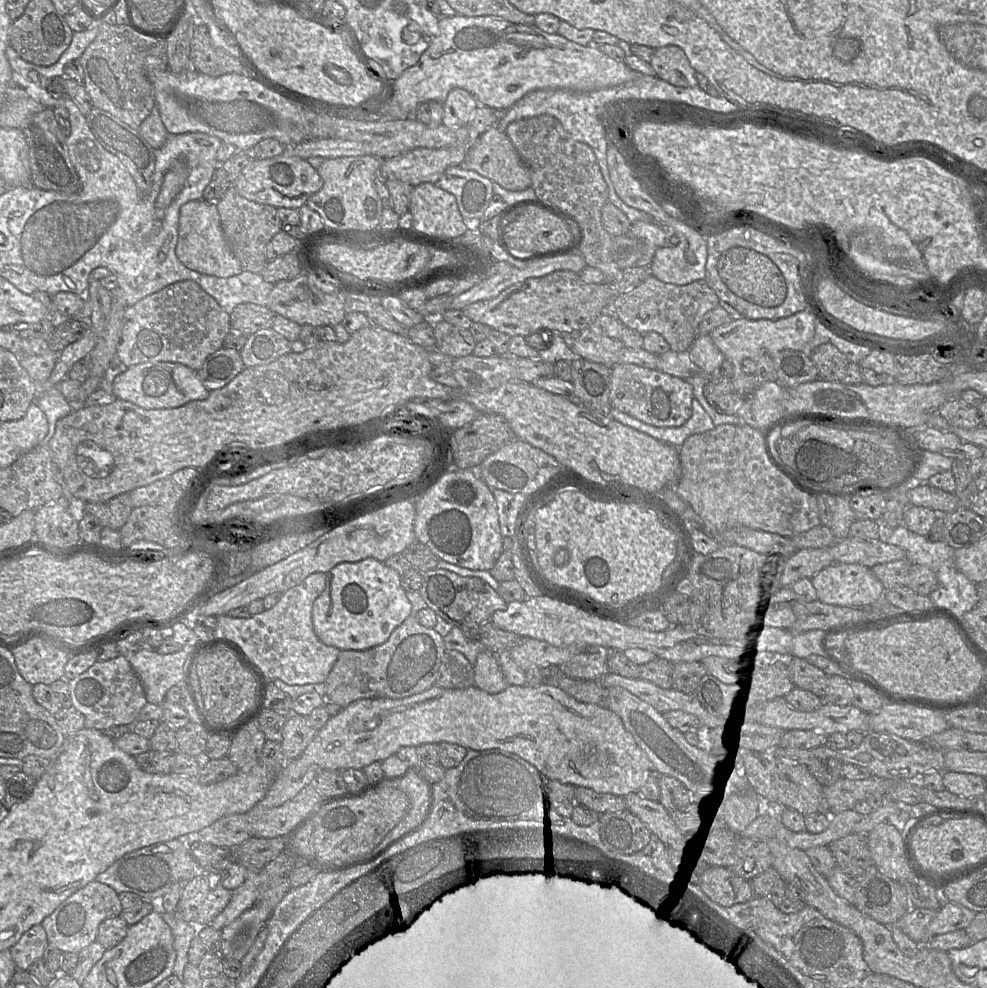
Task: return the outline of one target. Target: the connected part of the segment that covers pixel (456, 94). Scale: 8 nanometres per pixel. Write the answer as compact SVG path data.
M452 89L443 103L442 124L446 127L466 126L472 118L479 103L465 89Z

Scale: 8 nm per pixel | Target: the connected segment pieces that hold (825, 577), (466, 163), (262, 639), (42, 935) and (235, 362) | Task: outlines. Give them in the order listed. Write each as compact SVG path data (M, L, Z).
M833 563L811 581L817 599L836 606L869 607L878 602L886 591L872 569L860 564Z
M496 126L488 128L478 137L470 146L459 166L466 170L475 171L509 191L522 191L531 187L531 176L528 167L505 132L500 131Z
M315 572L299 585L288 589L269 610L249 618L216 616L218 634L236 642L269 679L279 679L288 685L324 683L338 659L338 648L324 644L316 635L312 623L312 607L326 587L327 573Z
M41 924L26 931L19 941L10 948L12 958L18 970L27 970L41 959L48 945L46 932Z
M222 347L206 359L198 375L203 385L212 391L227 385L244 368L239 351Z

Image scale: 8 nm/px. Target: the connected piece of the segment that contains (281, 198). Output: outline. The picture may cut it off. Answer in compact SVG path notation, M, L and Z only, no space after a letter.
M285 154L270 159L253 159L234 181L238 194L247 200L275 208L299 209L323 186L317 169L307 160Z

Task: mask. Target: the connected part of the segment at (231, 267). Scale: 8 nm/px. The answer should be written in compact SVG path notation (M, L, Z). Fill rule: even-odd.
M203 199L189 201L181 206L175 252L184 266L201 274L229 278L243 272L223 234L217 205L209 204Z

